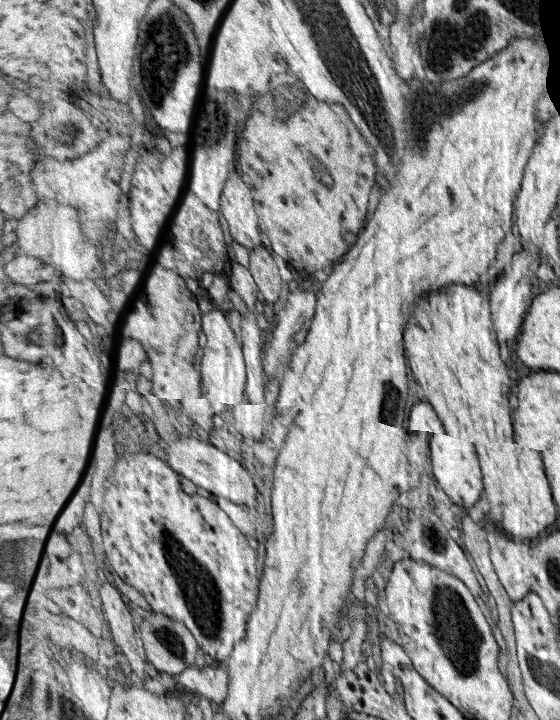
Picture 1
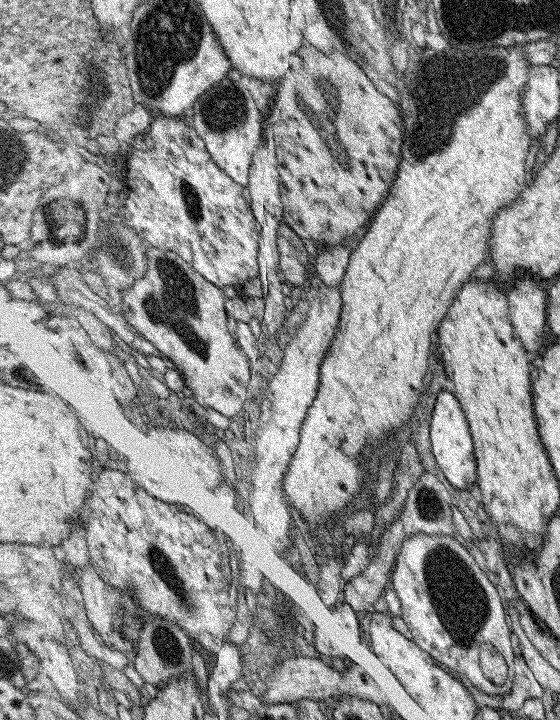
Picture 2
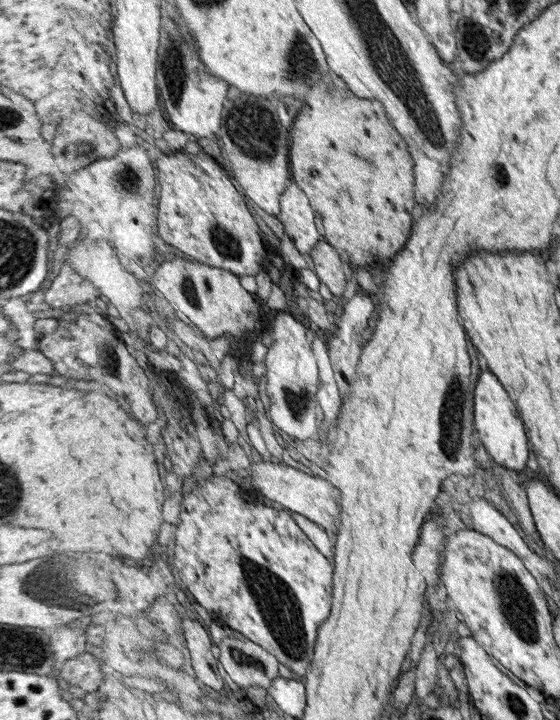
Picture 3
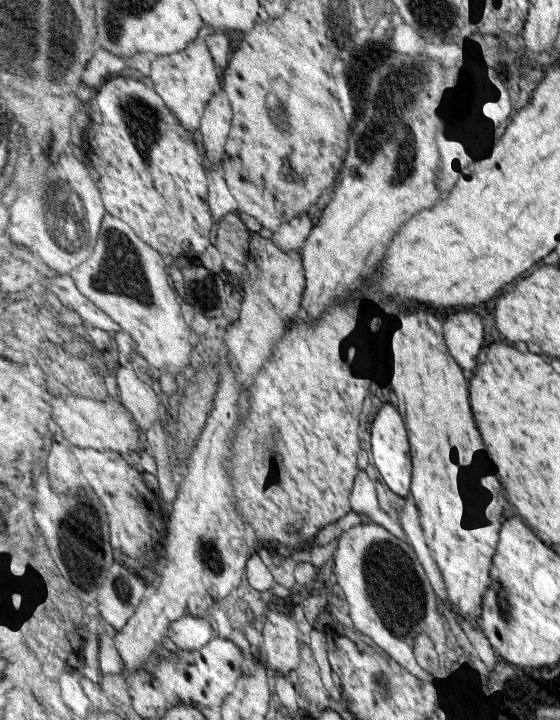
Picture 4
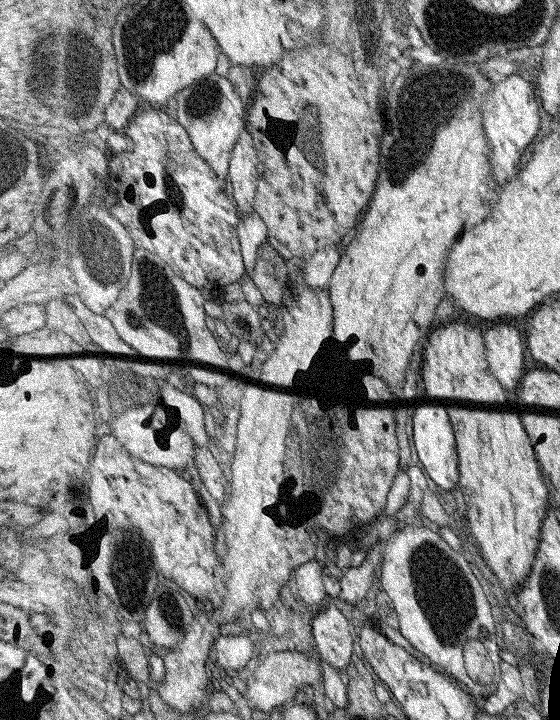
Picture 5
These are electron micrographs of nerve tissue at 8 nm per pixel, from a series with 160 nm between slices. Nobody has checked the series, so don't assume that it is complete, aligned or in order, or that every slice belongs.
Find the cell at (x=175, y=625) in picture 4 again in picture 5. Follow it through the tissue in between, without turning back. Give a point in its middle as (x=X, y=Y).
(x=231, y=651)

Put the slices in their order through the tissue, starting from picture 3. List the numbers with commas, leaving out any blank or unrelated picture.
3, 1, 2, 5, 4

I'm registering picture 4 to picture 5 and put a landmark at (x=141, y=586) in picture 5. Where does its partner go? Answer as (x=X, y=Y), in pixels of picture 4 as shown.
(x=102, y=575)

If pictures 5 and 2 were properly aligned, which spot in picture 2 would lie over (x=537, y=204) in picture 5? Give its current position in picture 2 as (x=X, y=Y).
(x=549, y=178)

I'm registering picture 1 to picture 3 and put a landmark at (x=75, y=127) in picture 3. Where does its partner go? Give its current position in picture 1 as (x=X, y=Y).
(x=56, y=125)

